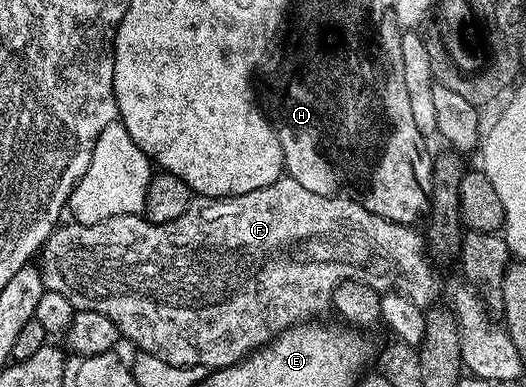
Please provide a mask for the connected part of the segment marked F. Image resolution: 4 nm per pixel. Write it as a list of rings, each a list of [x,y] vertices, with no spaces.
[[[286,174],[280,176],[278,180],[269,182],[269,186],[261,186],[261,190],[249,190],[249,194],[196,199],[189,206],[189,210],[181,214],[181,218],[168,224],[154,224],[139,214],[105,218],[96,224],[74,222],[65,224],[56,227],[41,249],[43,261],[38,261],[37,267],[40,276],[43,277],[44,289],[61,294],[61,298],[69,298],[69,302],[76,310],[97,310],[105,314],[105,318],[110,318],[113,326],[117,326],[119,335],[124,341],[132,340],[138,351],[156,355],[157,358],[164,359],[165,362],[177,367],[205,366],[209,370],[214,370],[239,363],[244,356],[250,356],[252,352],[258,352],[264,344],[270,344],[285,329],[314,321],[311,320],[314,316],[321,315],[326,308],[330,309],[331,295],[336,284],[344,282],[367,284],[380,294],[400,292],[421,309],[434,305],[438,301],[435,299],[443,292],[443,280],[435,273],[430,258],[426,256],[426,252],[429,252],[428,245],[420,233],[419,236],[415,233],[414,227],[389,222],[365,210],[365,206],[361,206],[357,201],[348,200],[346,196],[313,194],[313,190],[305,190],[305,186],[293,182],[293,178]]]

